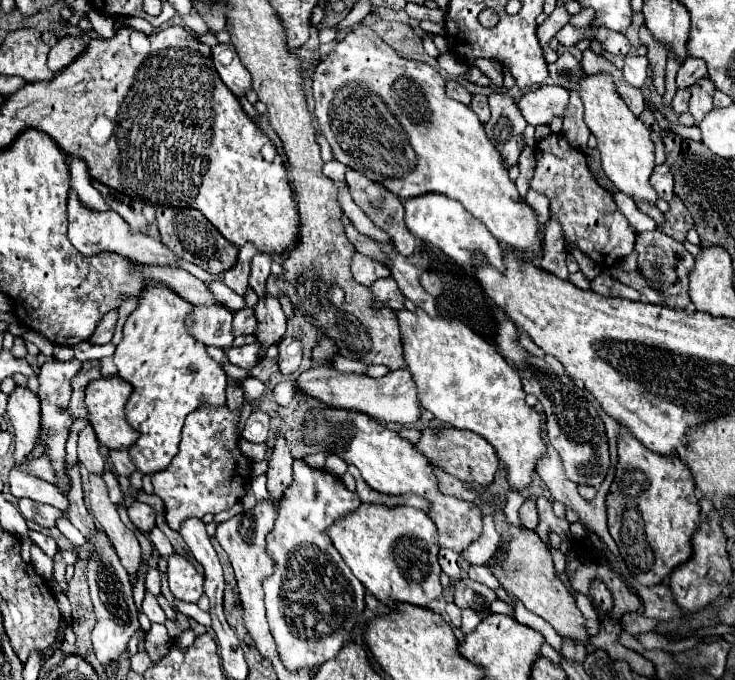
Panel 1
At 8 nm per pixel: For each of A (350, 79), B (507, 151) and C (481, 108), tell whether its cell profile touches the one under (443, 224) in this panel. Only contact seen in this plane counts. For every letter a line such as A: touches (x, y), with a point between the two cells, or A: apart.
A: touches (463, 208)
B: apart
C: apart

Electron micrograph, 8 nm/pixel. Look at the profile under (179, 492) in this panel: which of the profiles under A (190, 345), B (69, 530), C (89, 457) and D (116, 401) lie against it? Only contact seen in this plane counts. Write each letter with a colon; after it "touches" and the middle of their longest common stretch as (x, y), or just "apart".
A: touches (183, 427)
B: apart
C: apart
D: apart

